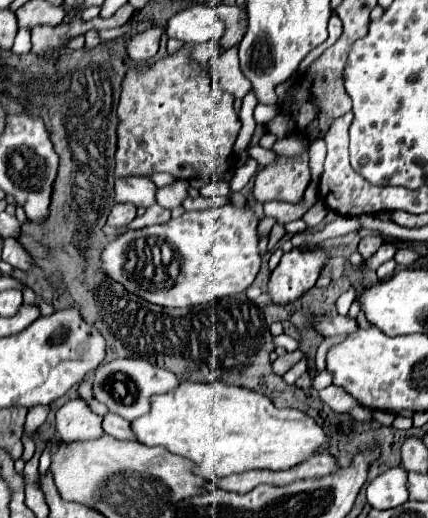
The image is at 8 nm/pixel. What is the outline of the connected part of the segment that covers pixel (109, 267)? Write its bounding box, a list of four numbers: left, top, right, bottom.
[103,205,261,307]

